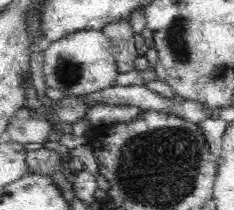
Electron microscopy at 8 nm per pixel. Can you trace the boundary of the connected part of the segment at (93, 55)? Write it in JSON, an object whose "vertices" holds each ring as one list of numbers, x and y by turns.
{"vertices":[[81,30,44,45,44,82,51,89,65,91,70,96,89,95,113,86,117,64,113,57,112,41,102,30]]}

